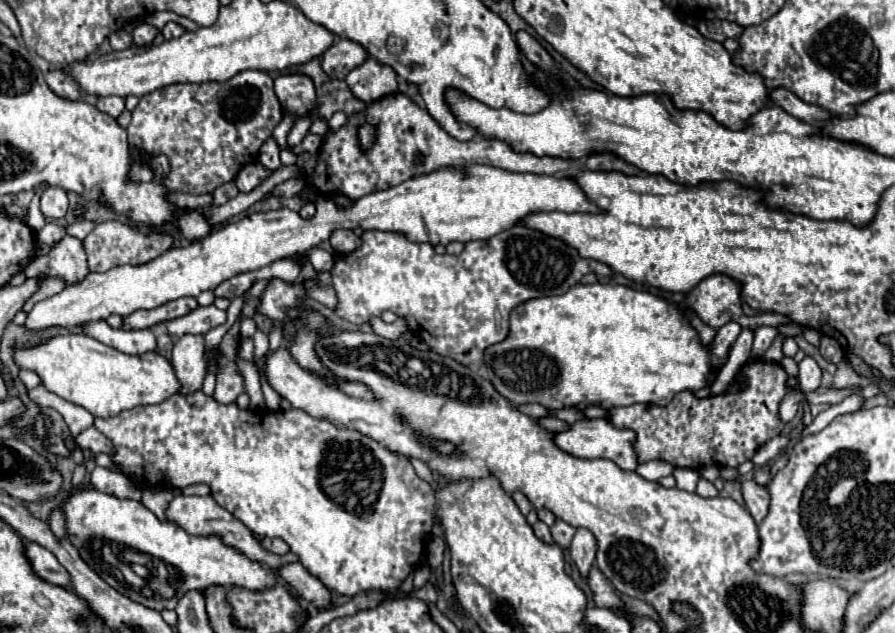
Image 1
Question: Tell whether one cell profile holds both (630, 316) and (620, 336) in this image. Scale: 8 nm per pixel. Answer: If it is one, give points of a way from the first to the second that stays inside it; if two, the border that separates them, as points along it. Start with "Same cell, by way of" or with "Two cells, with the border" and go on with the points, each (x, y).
Same cell, by way of (629, 326)

